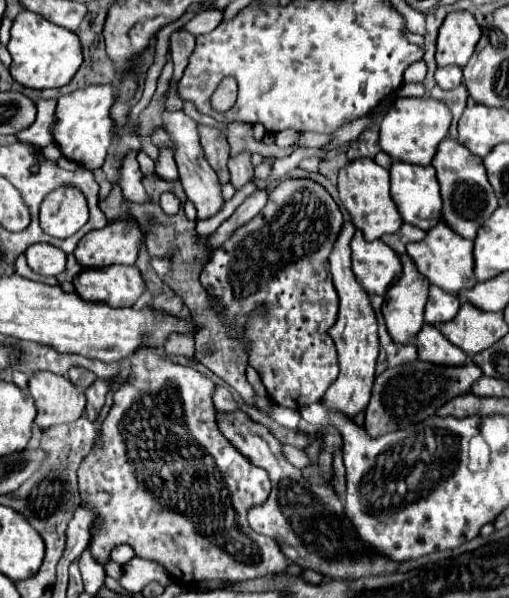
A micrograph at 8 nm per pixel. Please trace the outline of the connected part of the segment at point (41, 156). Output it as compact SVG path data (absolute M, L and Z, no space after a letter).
M51 143L51 145L43 147L41 151L37 151L39 161L57 161L59 157L61 157L61 151L59 151L59 147L55 143Z

